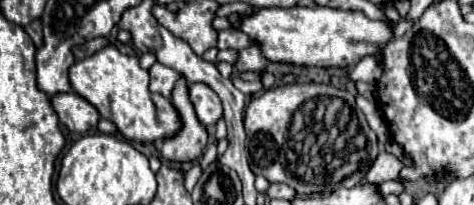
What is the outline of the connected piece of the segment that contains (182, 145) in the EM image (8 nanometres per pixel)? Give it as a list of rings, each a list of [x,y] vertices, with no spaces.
[[[183,77],[179,79],[179,83],[177,83],[173,95],[171,95],[171,101],[181,115],[183,127],[175,137],[163,141],[161,157],[165,161],[175,161],[175,163],[197,161],[205,151],[207,131],[199,123],[199,119],[193,111],[193,105],[189,101],[189,93],[187,93],[187,81]]]

